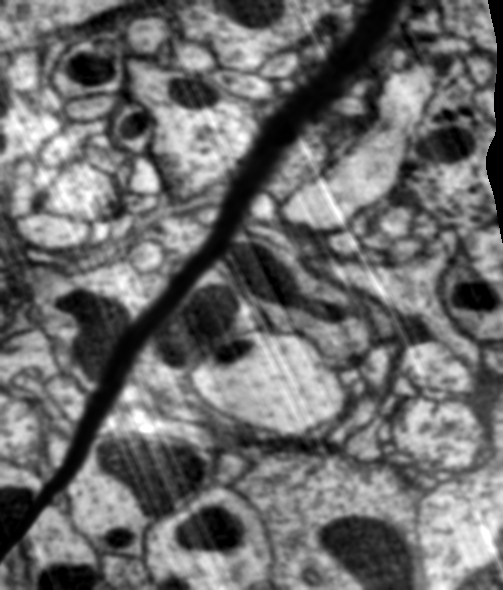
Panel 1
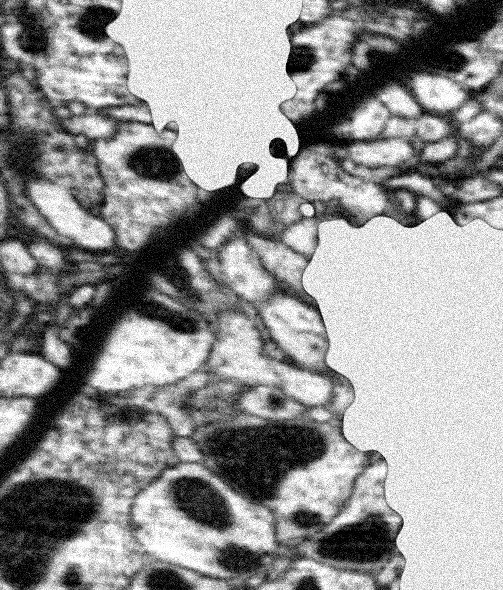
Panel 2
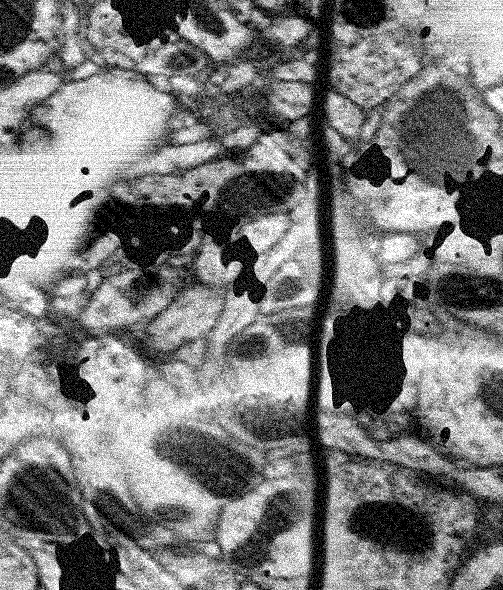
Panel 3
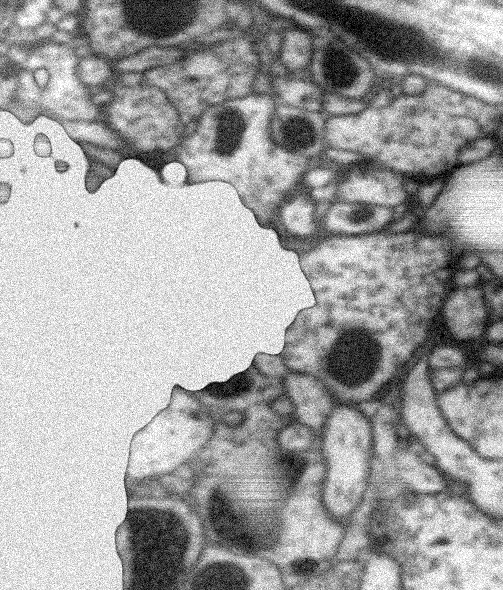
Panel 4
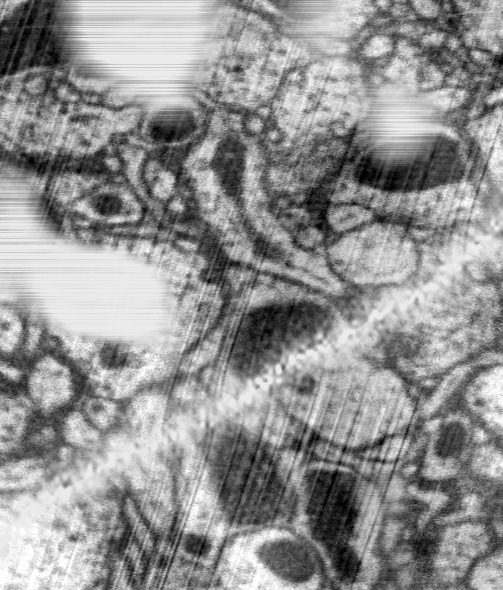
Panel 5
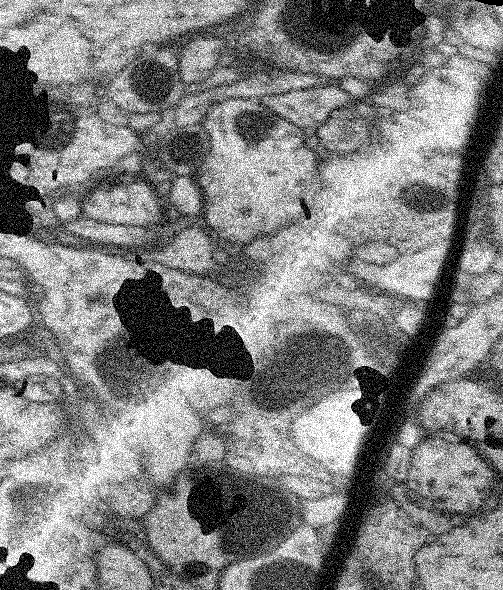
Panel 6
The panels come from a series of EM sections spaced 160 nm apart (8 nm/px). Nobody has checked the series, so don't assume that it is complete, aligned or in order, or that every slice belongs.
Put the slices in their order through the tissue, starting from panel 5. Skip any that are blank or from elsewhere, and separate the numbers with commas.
5, 4, 6, 1, 2, 3

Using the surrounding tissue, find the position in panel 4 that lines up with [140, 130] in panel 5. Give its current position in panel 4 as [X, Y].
[318, 142]

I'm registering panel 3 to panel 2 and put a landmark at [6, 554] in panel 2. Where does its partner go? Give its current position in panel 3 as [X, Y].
[431, 573]

